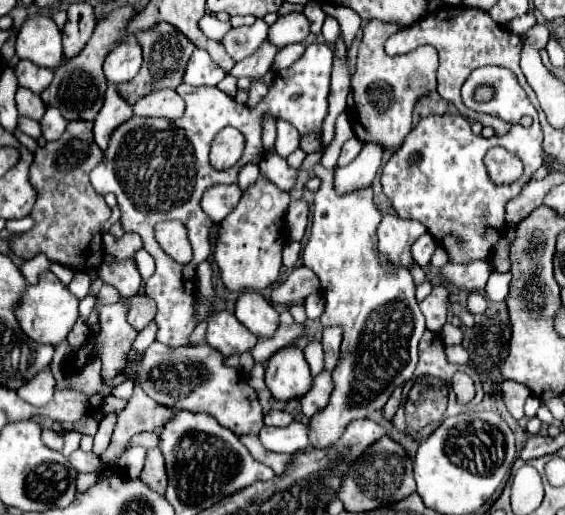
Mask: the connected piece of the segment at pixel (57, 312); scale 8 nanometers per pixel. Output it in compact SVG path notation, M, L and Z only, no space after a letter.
M46 272L40 276L40 282L36 286L28 286L22 302L16 308L16 318L22 326L22 330L36 342L42 344L58 344L66 340L68 332L78 320L78 298L68 292L68 288L52 274Z

